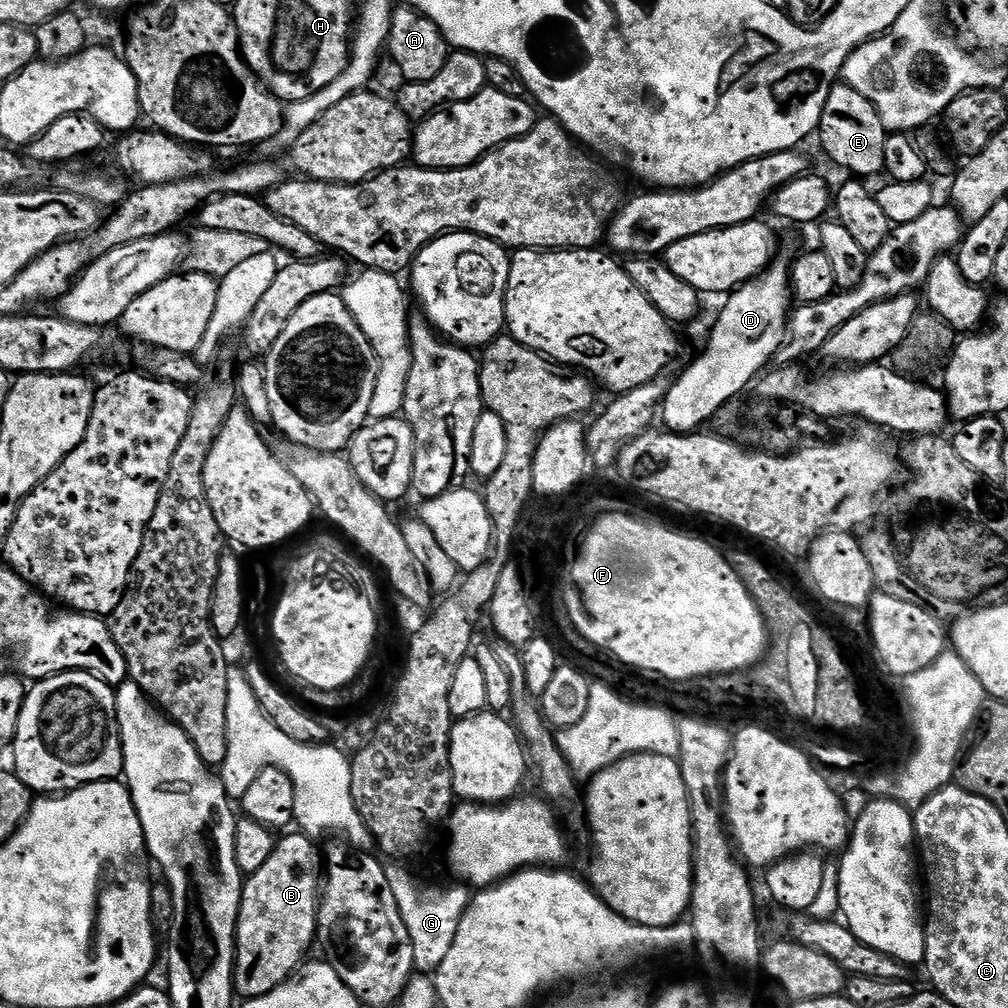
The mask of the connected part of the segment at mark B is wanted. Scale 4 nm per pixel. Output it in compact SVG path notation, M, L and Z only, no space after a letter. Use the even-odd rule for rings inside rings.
M281 835L274 846L274 854L270 854L262 870L247 877L244 882L244 893L236 923L236 961L232 971L235 995L244 1000L270 994L270 990L293 979L294 973L305 963L304 955L307 954L308 947L314 944L318 936L316 915L320 909L322 895L322 860L318 852L316 856L316 848L312 845L315 843L309 837L296 835Z

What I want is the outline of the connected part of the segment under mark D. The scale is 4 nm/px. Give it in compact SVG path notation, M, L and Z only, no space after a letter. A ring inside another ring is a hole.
M773 259L772 263L755 280L750 280L747 284L740 285L725 299L729 300L725 302L724 309L721 310L720 317L717 318L716 325L713 326L712 333L708 336L708 345L705 346L704 353L680 377L675 377L672 380L670 390L664 396L662 420L664 416L663 427L667 431L692 434L697 430L703 429L700 427L711 416L715 417L721 408L731 405L733 403L731 400L752 379L755 381L769 367L769 365L767 366L768 363L770 365L773 363L776 351L784 343L784 338L788 331L790 309L794 304L790 264L787 259L785 261L780 259Z

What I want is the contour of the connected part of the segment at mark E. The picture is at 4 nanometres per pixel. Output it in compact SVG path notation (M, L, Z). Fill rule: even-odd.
M843 82L833 84L826 98L826 106L820 115L818 137L824 152L840 168L856 178L881 175L884 172L884 138L886 129L882 126L882 118L878 118L878 110L858 90L854 90Z

